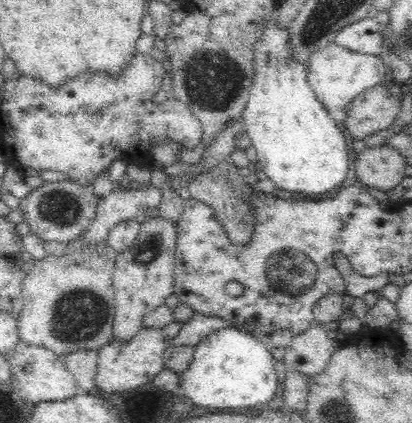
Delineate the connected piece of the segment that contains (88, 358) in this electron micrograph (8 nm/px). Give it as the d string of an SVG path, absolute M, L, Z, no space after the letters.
M78 350L60 357L67 370L74 376L80 392L89 393L95 387L98 351Z

